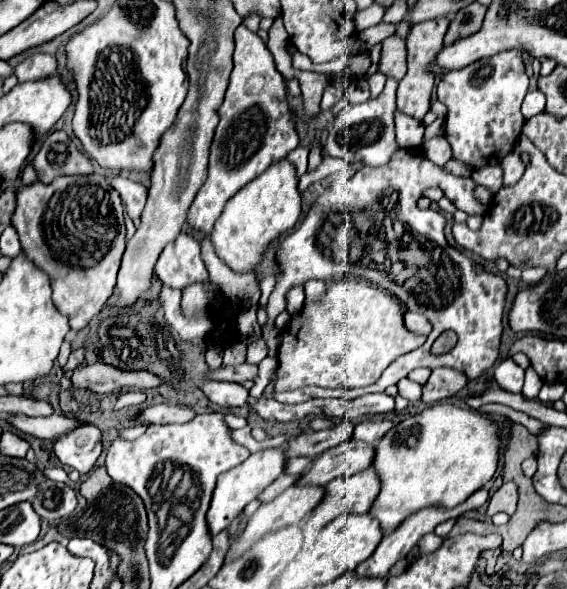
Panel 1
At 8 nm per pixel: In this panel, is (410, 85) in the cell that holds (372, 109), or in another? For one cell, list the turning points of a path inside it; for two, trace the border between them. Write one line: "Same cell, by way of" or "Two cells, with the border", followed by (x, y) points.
Two cells, with the border (397, 111), (396, 99), (399, 82)

